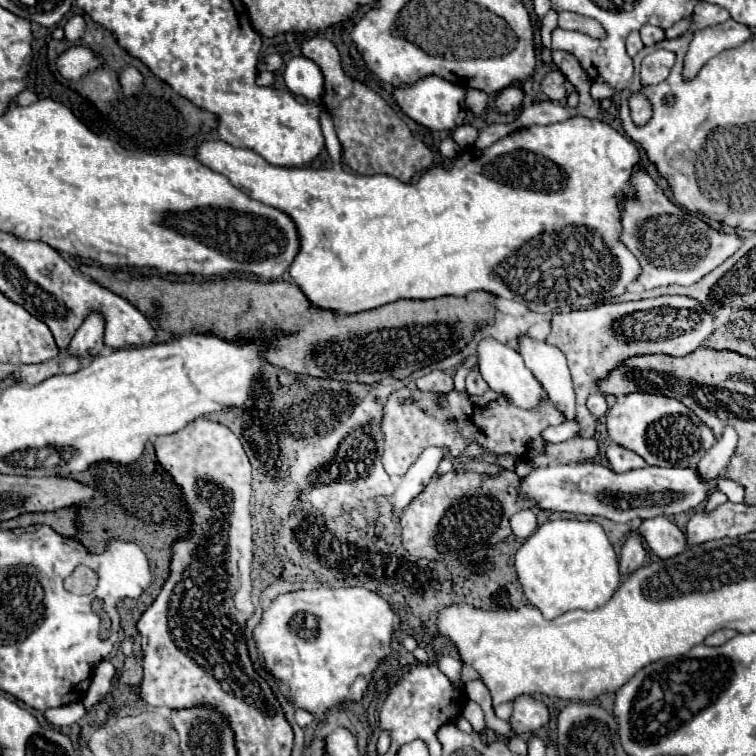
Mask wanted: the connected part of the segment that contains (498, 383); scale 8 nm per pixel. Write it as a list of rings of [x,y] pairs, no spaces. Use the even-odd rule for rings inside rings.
[[[483,339],[479,343],[479,373],[495,393],[503,395],[515,407],[533,409],[541,403],[541,397],[545,397],[541,383],[525,367],[525,363],[521,361],[521,355],[495,339]]]

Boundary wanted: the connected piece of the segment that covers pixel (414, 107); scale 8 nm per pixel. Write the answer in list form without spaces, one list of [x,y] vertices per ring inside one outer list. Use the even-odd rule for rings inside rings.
[[[429,75],[419,79],[413,87],[399,87],[395,89],[395,99],[399,107],[417,123],[433,129],[433,131],[443,131],[449,129],[453,131],[455,127],[463,125],[467,117],[467,107],[465,107],[465,89],[459,85],[453,85],[441,77]]]

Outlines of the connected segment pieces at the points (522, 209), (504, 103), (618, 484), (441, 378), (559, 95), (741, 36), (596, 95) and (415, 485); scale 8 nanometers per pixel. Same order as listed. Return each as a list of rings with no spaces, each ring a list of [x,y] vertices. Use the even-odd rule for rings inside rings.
[[[320,105],[321,115],[320,123],[325,139],[325,147],[333,161],[333,169],[293,169],[293,167],[275,167],[271,163],[267,163],[261,155],[257,155],[251,149],[241,149],[241,147],[233,147],[225,141],[203,141],[197,147],[197,161],[201,161],[205,167],[225,175],[233,187],[241,189],[245,195],[253,197],[255,201],[261,201],[265,205],[273,205],[277,209],[281,209],[283,213],[287,213],[299,231],[301,237],[301,249],[291,265],[291,279],[293,283],[305,293],[305,297],[309,297],[309,303],[313,307],[321,307],[321,309],[329,309],[333,313],[361,313],[361,311],[369,311],[387,303],[393,303],[397,299],[433,299],[433,297],[443,297],[443,295],[457,295],[457,297],[465,297],[471,291],[491,291],[497,297],[505,297],[505,299],[513,299],[513,301],[521,301],[525,303],[531,311],[537,313],[555,313],[559,309],[565,307],[589,307],[595,303],[601,303],[603,299],[621,295],[625,291],[625,287],[637,279],[641,267],[637,263],[637,259],[633,257],[633,253],[629,253],[629,249],[619,241],[619,233],[621,233],[621,211],[617,207],[615,195],[619,193],[627,193],[629,189],[629,177],[631,177],[631,169],[633,165],[639,163],[639,151],[637,145],[633,141],[629,141],[625,135],[621,135],[619,131],[615,131],[613,127],[609,127],[603,121],[597,119],[587,119],[587,117],[571,117],[563,123],[553,123],[553,125],[533,125],[521,131],[515,131],[503,139],[499,139],[497,143],[493,143],[491,147],[483,149],[483,151],[465,151],[457,157],[455,167],[445,171],[443,167],[431,167],[427,169],[417,181],[413,183],[403,183],[395,177],[389,175],[373,175],[373,177],[363,177],[363,175],[351,175],[345,173],[341,169],[342,147],[336,135],[331,114]],[[599,237],[607,249],[607,253],[599,253]]]
[[[511,85],[511,87],[503,89],[503,91],[497,95],[495,105],[497,105],[497,109],[499,109],[501,113],[509,113],[509,111],[517,109],[517,107],[521,105],[521,101],[523,101],[523,91],[521,91],[519,87]]]
[[[583,461],[535,467],[527,477],[521,477],[517,493],[521,501],[535,501],[535,509],[581,513],[587,517],[599,515],[615,523],[629,523],[633,519],[677,515],[697,509],[717,487],[717,481],[719,477],[703,479],[697,467],[643,467],[617,475],[603,465]]]
[[[433,371],[425,377],[419,377],[417,381],[417,387],[421,391],[441,391],[441,393],[449,393],[451,391],[451,385],[453,385],[453,377],[447,375],[445,371]]]
[[[549,71],[543,81],[541,81],[541,91],[551,99],[551,101],[561,101],[567,97],[565,91],[565,75],[561,71]]]
[[[733,19],[721,23],[721,25],[711,25],[709,29],[697,29],[693,31],[693,39],[685,57],[685,69],[683,75],[685,79],[693,79],[697,71],[717,53],[723,49],[739,47],[743,41],[751,37],[751,31],[747,25],[741,25]]]
[[[591,83],[591,97],[593,99],[611,99],[613,97],[613,87],[609,83]]]
[[[427,447],[419,455],[419,459],[409,467],[409,471],[403,475],[395,491],[395,499],[393,499],[395,513],[401,513],[411,503],[411,499],[423,491],[423,487],[429,483],[429,479],[437,471],[439,463],[445,459],[445,453],[447,453],[445,447]]]

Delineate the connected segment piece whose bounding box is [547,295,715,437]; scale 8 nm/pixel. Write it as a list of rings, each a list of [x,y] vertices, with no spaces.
[[[661,295],[655,299],[641,299],[629,303],[607,303],[593,309],[577,309],[553,315],[551,335],[547,343],[559,347],[569,363],[571,377],[575,381],[577,395],[577,421],[581,425],[581,437],[595,433],[595,419],[585,413],[587,395],[595,389],[597,381],[605,379],[621,361],[633,355],[665,353],[687,355],[695,351],[709,333],[715,329],[715,317],[697,299],[685,295]]]

